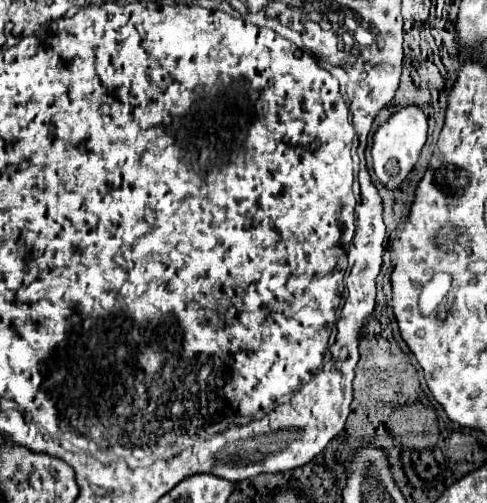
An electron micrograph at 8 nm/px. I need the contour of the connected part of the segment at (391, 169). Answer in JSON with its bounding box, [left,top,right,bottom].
[373,105,427,189]

